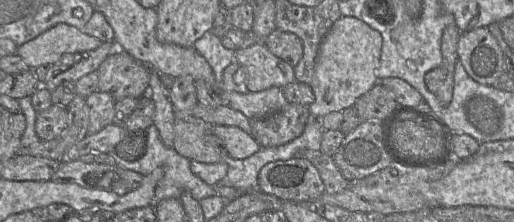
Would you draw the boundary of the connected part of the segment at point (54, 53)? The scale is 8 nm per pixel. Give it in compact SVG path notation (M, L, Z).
M59 23L36 38L18 46L16 54L30 67L53 65L68 53L95 50L102 41L78 30Z

